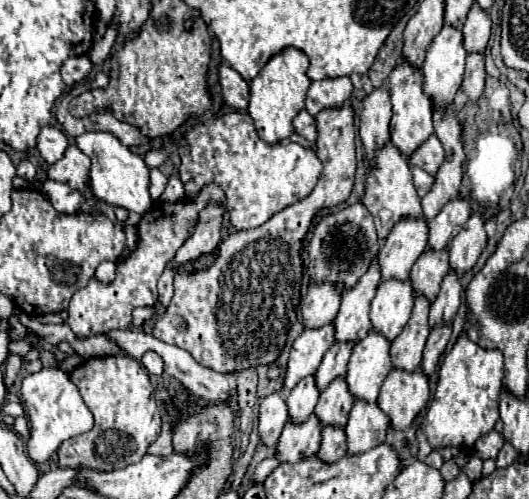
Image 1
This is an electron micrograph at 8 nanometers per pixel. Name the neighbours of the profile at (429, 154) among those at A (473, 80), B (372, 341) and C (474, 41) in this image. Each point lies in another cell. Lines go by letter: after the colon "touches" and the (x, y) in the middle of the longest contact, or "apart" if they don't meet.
A: apart
B: apart
C: apart

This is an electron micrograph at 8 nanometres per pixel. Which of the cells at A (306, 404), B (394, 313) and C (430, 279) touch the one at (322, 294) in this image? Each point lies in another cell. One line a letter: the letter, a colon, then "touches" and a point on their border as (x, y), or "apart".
A: apart
B: apart
C: apart

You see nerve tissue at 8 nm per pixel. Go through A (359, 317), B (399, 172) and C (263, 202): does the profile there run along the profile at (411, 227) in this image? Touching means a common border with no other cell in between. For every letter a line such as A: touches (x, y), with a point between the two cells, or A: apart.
A: touches (379, 270)
B: touches (397, 222)
C: apart

